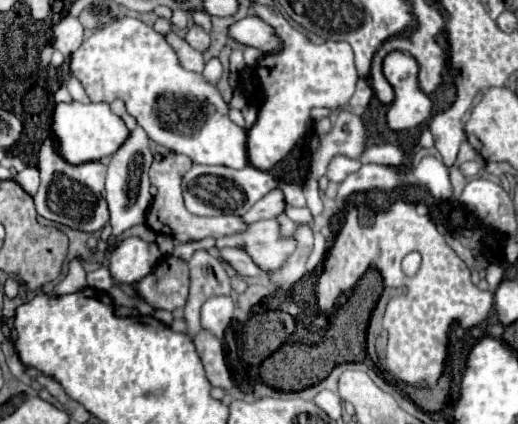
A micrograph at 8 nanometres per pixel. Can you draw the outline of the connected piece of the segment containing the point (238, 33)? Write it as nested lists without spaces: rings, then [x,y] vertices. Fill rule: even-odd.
[[[244,17],[234,21],[228,27],[228,37],[246,47],[256,47],[262,53],[276,53],[280,49],[280,41],[274,35],[274,29],[258,17]]]

